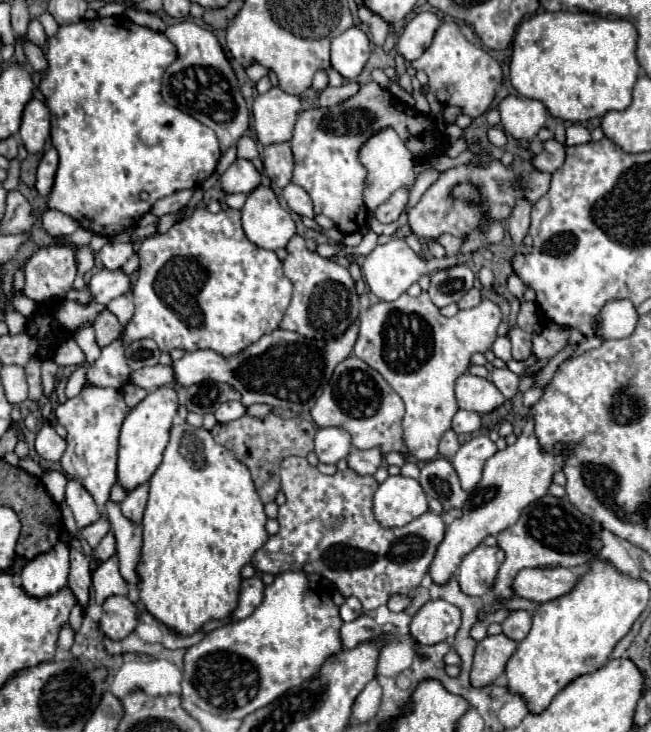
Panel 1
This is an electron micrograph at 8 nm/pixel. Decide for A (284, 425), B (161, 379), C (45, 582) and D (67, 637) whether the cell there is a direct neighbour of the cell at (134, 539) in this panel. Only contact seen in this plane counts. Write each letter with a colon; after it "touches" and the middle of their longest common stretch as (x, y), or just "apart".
A: apart
B: apart
C: apart
D: apart

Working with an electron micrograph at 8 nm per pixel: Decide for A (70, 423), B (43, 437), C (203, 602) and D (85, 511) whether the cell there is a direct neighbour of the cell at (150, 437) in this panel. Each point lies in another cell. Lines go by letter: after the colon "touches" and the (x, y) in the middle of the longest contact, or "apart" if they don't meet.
A: touches (118, 445)
B: apart
C: touches (163, 451)
D: apart

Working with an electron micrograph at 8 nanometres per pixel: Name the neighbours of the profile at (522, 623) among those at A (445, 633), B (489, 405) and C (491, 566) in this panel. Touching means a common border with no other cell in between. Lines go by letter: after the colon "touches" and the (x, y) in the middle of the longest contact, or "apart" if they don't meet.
A: apart
B: apart
C: apart

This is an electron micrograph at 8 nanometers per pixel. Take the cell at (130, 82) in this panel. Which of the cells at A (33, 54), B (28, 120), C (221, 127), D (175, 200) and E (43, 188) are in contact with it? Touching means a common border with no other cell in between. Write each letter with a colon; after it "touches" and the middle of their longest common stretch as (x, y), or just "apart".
A: touches (47, 62)
B: touches (50, 119)
C: touches (179, 108)
D: touches (169, 195)
E: touches (57, 168)

